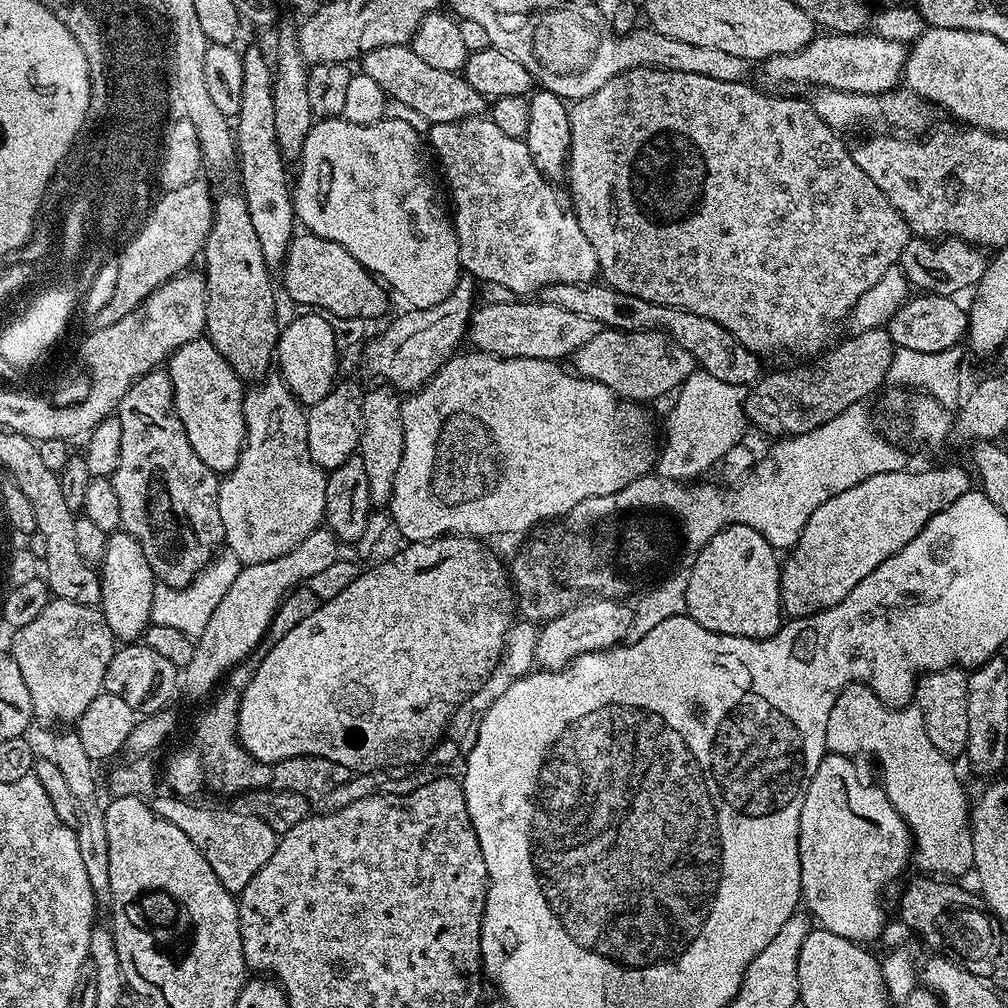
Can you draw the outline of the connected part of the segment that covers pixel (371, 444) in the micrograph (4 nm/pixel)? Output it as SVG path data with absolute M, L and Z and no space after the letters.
M380 387L384 388L376 388L373 392L365 391L362 396L364 429L360 435L358 455L362 466L366 466L366 478L370 482L370 498L373 505L388 506L392 503L392 491L394 482L398 478L398 466L402 466L404 427L400 417L401 397L396 397L399 395L391 387Z

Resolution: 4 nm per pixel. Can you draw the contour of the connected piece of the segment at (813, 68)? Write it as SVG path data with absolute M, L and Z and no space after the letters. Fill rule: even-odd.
M864 32L816 34L797 52L767 57L762 67L776 84L816 84L823 88L838 88L843 92L876 94L891 92L897 87L898 77L903 73L907 59L906 45L890 38Z

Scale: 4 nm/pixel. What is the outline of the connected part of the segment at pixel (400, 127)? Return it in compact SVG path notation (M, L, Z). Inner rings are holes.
M343 118L317 119L306 138L304 149L300 151L298 161L300 173L294 176L294 207L297 221L301 225L304 224L303 227L314 233L318 238L338 242L338 246L342 246L347 252L354 254L354 258L358 258L358 262L362 262L362 266L367 272L383 281L393 293L396 291L406 303L412 304L408 306L416 310L438 306L440 302L452 295L456 285L462 279L460 243L456 237L456 226L446 204L446 209L444 209L444 204L440 201L439 194L436 193L436 180L432 177L432 168L428 165L428 156L430 160L430 152L426 147L425 137L418 130L414 130L414 126L409 126L406 122L385 118L377 120L375 124L355 124Z

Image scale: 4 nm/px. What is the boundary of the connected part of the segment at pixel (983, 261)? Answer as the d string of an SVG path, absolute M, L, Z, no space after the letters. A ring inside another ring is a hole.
M958 236L947 237L943 242L933 243L928 238L909 239L906 250L899 258L909 285L916 284L921 293L935 296L955 297L963 288L971 289L982 278L988 268L989 257L985 249L969 244ZM936 244L936 245L932 245Z

